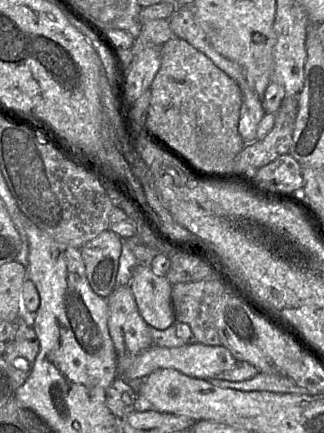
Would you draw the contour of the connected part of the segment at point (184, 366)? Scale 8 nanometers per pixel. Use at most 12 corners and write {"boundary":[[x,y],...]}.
{"boundary":[[152,345],[120,357],[119,376],[139,382],[159,369],[206,381],[259,373],[226,347]]}

